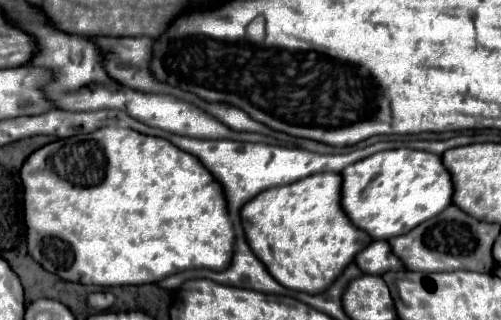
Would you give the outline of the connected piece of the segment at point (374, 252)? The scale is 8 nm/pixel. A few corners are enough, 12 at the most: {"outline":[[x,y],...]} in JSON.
{"outline":[[372,241],[354,261],[374,275],[404,269],[386,241]]}

